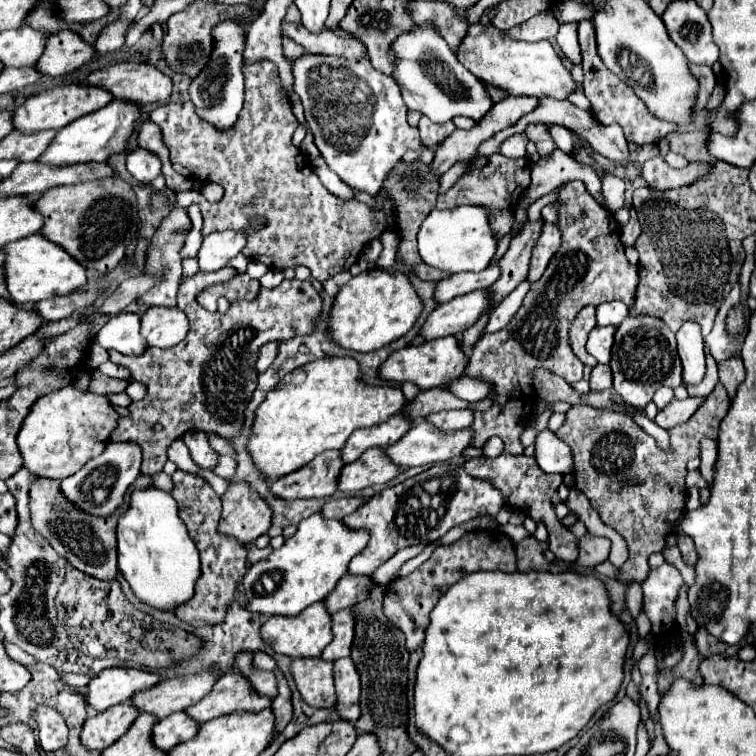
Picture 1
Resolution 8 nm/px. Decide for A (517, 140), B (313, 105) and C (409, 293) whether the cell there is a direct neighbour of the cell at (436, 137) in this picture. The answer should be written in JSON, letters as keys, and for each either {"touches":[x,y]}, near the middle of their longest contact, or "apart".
{"A":"apart","B":{"touches":[419,135]},"C":"apart"}

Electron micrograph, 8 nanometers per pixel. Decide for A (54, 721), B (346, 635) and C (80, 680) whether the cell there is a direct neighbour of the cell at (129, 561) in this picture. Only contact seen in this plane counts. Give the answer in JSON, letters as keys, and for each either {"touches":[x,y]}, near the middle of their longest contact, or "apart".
{"A":"apart","B":"apart","C":"apart"}

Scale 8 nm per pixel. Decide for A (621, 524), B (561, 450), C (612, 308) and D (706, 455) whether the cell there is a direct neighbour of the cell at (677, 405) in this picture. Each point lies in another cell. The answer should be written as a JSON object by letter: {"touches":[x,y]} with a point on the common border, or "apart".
{"A":{"touches":[690,417]},"B":"apart","C":"apart","D":"apart"}

